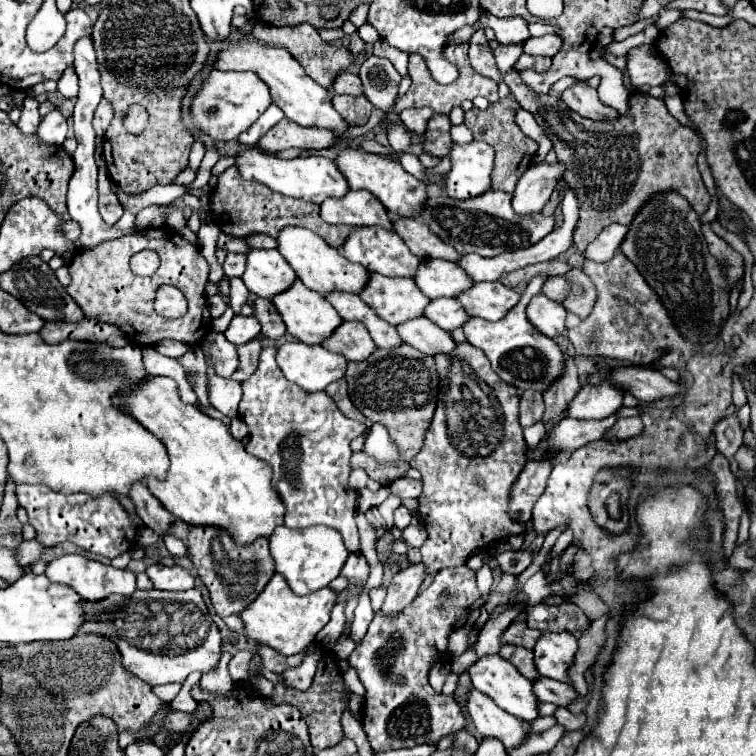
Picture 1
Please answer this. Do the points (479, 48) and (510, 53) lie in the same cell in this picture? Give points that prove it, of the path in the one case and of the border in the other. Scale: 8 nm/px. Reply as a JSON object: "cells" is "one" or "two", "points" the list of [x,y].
{"cells":"two","points":[[493,51],[497,71],[500,71],[500,74],[502,76]]}

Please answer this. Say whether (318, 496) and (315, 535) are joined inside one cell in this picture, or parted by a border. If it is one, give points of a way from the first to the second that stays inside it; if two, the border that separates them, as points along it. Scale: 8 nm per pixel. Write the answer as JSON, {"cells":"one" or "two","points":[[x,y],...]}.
{"cells":"two","points":[[283,525],[288,526],[288,528],[297,529],[317,525],[334,528],[334,530],[337,530],[342,535],[345,547],[351,553]]}

